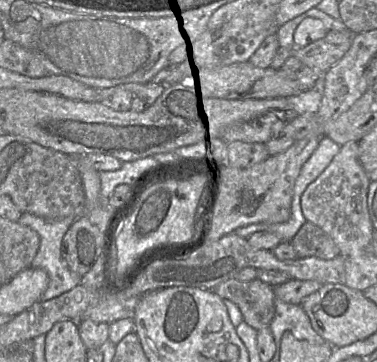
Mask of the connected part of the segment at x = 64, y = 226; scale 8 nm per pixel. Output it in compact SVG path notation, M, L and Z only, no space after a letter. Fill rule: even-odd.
M23 213L17 222L36 231L40 237L40 247L31 267L44 270L49 277L49 284L40 301L52 298L73 289L80 284L81 278L72 272L61 254L62 240L77 217L61 220L46 220L39 216Z

